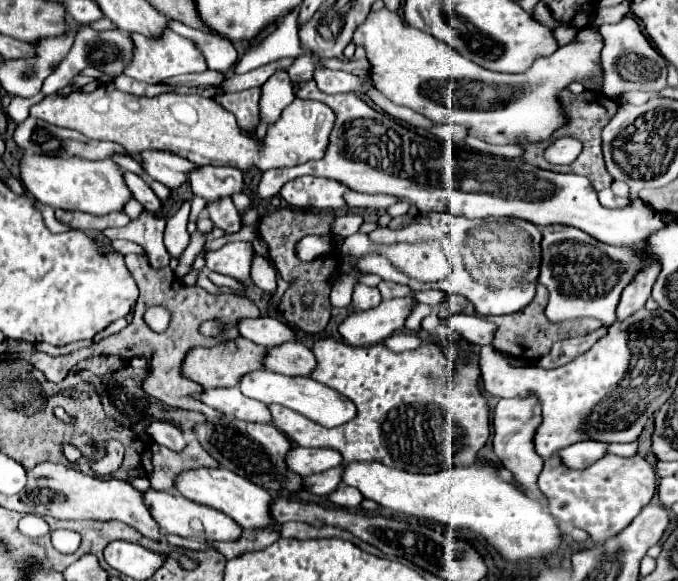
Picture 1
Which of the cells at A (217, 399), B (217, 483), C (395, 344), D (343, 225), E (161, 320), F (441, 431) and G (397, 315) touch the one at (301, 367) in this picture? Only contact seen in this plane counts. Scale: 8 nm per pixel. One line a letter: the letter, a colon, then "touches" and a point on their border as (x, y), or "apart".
A: apart
B: apart
C: apart
D: apart
E: apart
F: touches (315, 360)
G: apart

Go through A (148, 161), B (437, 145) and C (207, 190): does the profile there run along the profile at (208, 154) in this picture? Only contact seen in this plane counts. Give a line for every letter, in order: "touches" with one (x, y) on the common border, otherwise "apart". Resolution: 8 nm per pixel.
A: touches (173, 154)
B: touches (329, 135)
C: touches (224, 165)

